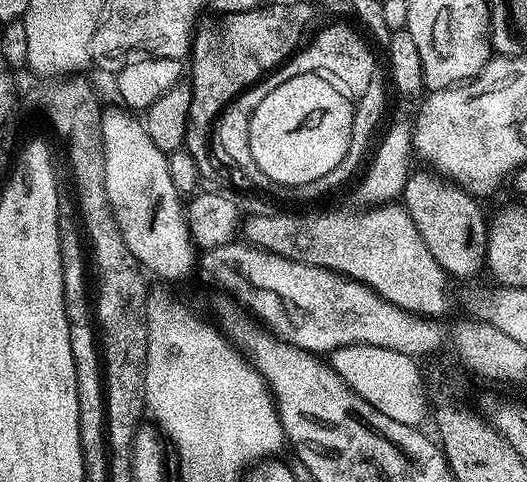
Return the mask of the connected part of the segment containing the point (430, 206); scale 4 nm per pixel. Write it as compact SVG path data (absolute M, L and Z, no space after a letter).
M415 168L406 181L406 190L403 191L401 200L404 202L412 223L416 223L416 229L428 243L428 249L432 251L432 255L441 263L447 274L453 278L454 276L470 277L481 265L483 268L487 264L488 224L486 225L486 217L482 214L481 207L478 206L481 205L479 198L473 193L467 193L458 181L451 180L441 172L432 172L436 173Z

